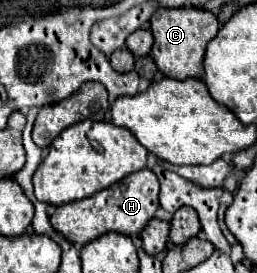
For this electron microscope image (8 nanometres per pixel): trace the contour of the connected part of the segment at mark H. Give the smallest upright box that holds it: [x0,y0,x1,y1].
[51,169,159,245]

